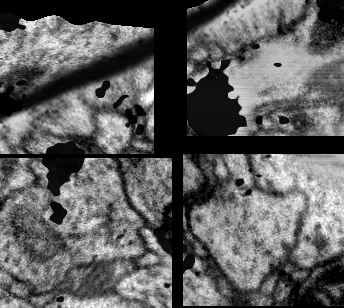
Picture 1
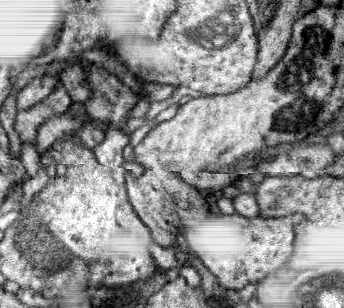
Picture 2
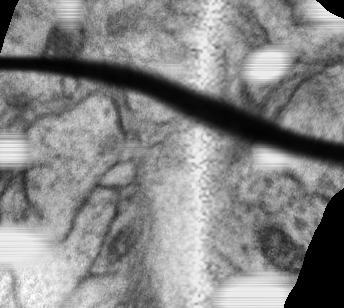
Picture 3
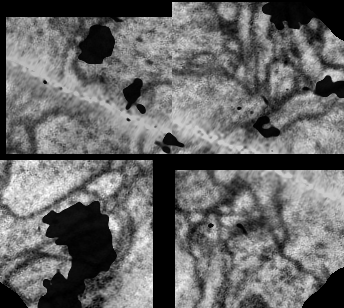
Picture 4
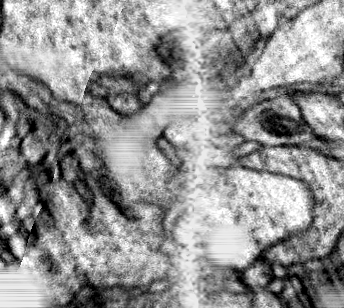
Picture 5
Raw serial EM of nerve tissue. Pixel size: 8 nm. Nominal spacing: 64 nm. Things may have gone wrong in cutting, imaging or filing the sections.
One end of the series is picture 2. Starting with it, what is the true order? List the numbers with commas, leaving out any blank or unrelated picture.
2, 1, 3, 4, 5

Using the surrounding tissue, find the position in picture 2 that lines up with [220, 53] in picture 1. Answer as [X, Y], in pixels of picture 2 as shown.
[190, 95]

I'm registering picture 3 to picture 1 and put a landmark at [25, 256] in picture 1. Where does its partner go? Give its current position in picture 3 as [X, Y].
[121, 1]

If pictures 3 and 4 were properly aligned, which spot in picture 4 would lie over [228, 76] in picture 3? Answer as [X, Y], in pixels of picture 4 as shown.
[259, 69]

